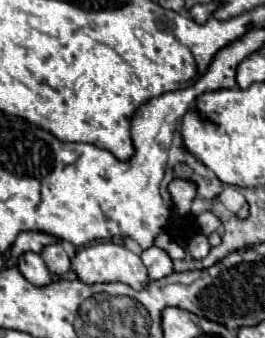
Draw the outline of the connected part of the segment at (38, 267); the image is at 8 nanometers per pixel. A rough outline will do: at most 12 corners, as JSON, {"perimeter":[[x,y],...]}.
{"perimeter":[[23,253],[17,263],[23,277],[37,287],[53,281],[37,253]]}

